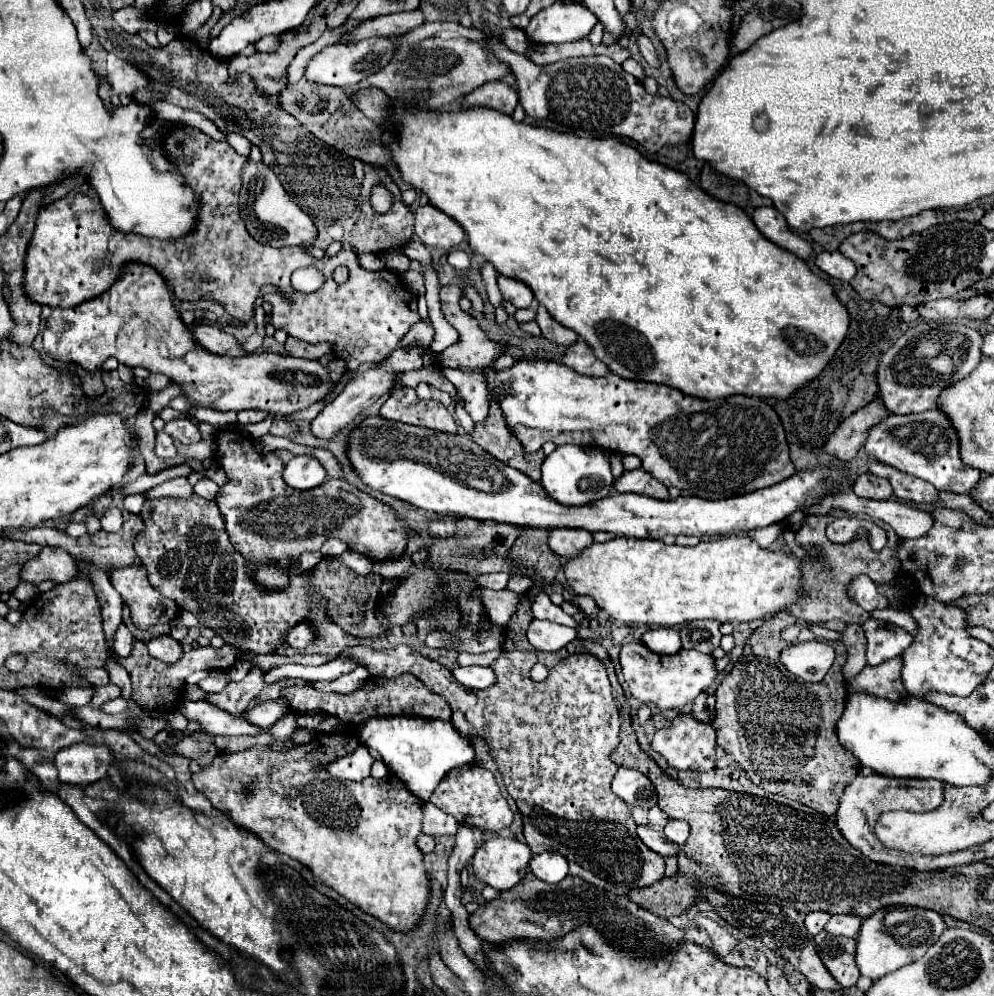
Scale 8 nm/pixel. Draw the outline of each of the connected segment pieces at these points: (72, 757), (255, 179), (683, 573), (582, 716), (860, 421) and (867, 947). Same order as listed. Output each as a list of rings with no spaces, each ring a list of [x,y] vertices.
[[[72,744],[64,746],[54,756],[54,766],[58,770],[58,780],[64,784],[90,784],[106,778],[108,766],[114,754],[104,746]]]
[[[252,160],[246,162],[242,176],[242,190],[240,190],[240,212],[246,224],[246,230],[252,238],[262,244],[282,248],[282,246],[314,246],[316,242],[316,226],[308,214],[304,214],[292,198],[282,188],[276,174],[264,166],[262,162],[256,164]]]
[[[722,536],[702,540],[696,546],[664,544],[662,540],[636,540],[612,538],[604,544],[590,544],[574,558],[560,558],[566,584],[578,596],[594,598],[612,620],[622,624],[648,624],[648,626],[680,626],[692,620],[718,620],[718,622],[752,622],[776,614],[798,600],[802,564],[790,554],[760,548],[748,536]]]
[[[404,644],[390,650],[356,646],[344,650],[340,656],[352,658],[360,666],[366,666],[372,676],[392,678],[410,672],[432,692],[446,698],[452,708],[452,724],[456,726],[456,730],[460,730],[460,734],[464,734],[466,738],[490,734],[498,740],[498,744],[492,742],[490,746],[492,760],[496,762],[504,778],[508,794],[516,800],[524,822],[526,844],[532,848],[534,854],[546,850],[562,852],[564,858],[568,858],[570,862],[578,862],[578,866],[594,872],[602,880],[626,884],[628,888],[652,886],[664,876],[664,858],[648,850],[648,846],[640,842],[636,834],[636,822],[628,804],[610,790],[610,782],[618,770],[618,766],[610,760],[610,752],[618,746],[620,716],[618,706],[612,700],[606,668],[596,656],[592,656],[590,652],[572,654],[560,660],[550,670],[544,682],[536,684],[528,678],[528,672],[532,668],[532,652],[502,652],[500,658],[496,658],[490,666],[496,674],[496,682],[484,690],[470,690],[462,686],[460,682],[456,682],[448,668],[424,658],[414,648]]]
[[[882,402],[866,404],[862,410],[854,412],[834,430],[834,434],[824,444],[824,452],[838,458],[844,464],[850,464],[866,440],[868,428],[884,420],[888,414],[890,412],[882,406]]]
[[[890,906],[884,910],[876,910],[860,926],[856,938],[856,964],[864,976],[878,980],[884,974],[890,974],[922,958],[944,930],[946,924],[934,910],[914,906]]]

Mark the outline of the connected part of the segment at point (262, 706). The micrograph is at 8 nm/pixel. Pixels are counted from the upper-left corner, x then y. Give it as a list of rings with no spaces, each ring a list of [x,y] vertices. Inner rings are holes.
[[[276,698],[276,700],[264,700],[256,704],[252,710],[246,710],[244,720],[250,722],[252,726],[258,728],[270,728],[274,726],[284,714],[290,714],[290,702],[286,698]]]

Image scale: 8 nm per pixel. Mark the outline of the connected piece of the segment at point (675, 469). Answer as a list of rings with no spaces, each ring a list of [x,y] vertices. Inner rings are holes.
[[[520,358],[504,370],[486,370],[484,378],[488,390],[496,394],[496,402],[508,428],[524,444],[526,452],[538,452],[542,444],[554,442],[556,446],[594,444],[608,452],[634,454],[644,462],[644,470],[666,488],[676,486],[710,500],[732,498],[758,488],[768,488],[796,474],[788,456],[788,442],[778,414],[766,404],[766,400],[756,396],[702,400],[680,394],[680,390],[672,386],[624,380],[612,372],[604,378],[582,376],[560,362],[534,358]]]

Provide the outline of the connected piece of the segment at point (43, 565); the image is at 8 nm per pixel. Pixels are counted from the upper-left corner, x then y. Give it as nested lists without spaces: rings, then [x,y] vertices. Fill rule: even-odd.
[[[42,548],[42,552],[30,558],[22,566],[20,580],[38,586],[44,580],[52,580],[54,584],[64,584],[76,576],[76,566],[72,556],[62,548]]]

